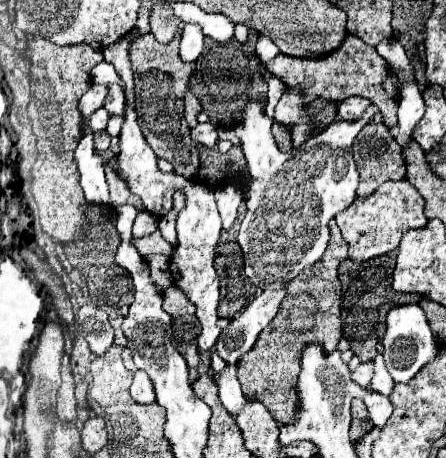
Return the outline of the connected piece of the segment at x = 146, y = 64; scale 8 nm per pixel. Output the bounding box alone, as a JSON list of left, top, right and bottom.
[130,34,200,180]

